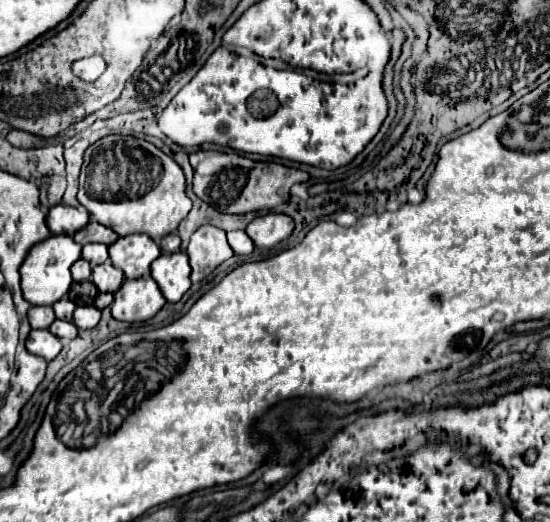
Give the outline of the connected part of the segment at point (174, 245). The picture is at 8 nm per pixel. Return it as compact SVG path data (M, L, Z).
M178 233L166 235L166 237L162 239L160 247L162 247L164 253L176 253L176 251L180 251L180 237L178 237Z

